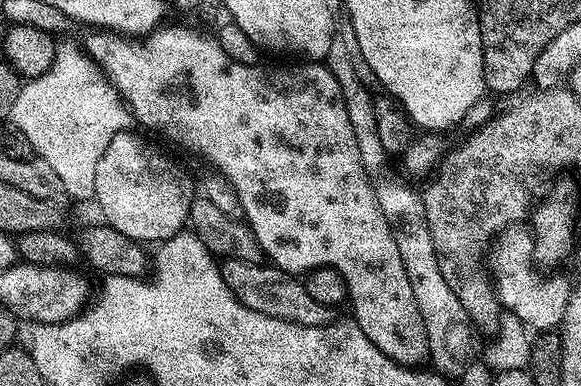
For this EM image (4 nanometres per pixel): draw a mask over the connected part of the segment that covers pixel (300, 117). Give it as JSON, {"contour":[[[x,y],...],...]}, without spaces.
{"contour":[[[182,25],[159,28],[142,39],[127,39],[113,31],[100,31],[86,43],[87,52],[95,61],[103,66],[115,88],[128,104],[133,120],[150,129],[159,129],[166,137],[171,137],[178,145],[186,149],[199,149],[216,165],[231,185],[237,191],[240,203],[243,204],[245,222],[254,232],[263,254],[269,264],[276,269],[284,269],[291,275],[302,275],[312,269],[335,269],[346,281],[348,290],[348,305],[354,308],[352,320],[354,324],[372,339],[372,343],[388,359],[397,365],[407,367],[422,367],[430,360],[428,351],[428,335],[424,331],[424,319],[420,319],[420,307],[416,307],[416,295],[412,295],[412,283],[408,283],[408,271],[404,271],[404,262],[400,260],[400,250],[396,248],[396,239],[392,239],[392,231],[388,227],[388,219],[384,219],[384,211],[380,211],[380,203],[374,194],[372,178],[366,174],[364,163],[360,163],[360,147],[356,147],[356,131],[352,131],[352,119],[348,119],[346,97],[342,93],[340,83],[334,77],[333,71],[322,63],[294,63],[298,65],[278,65],[269,69],[265,63],[245,65],[236,63],[219,47],[213,36],[205,37],[194,29],[185,29]]]}

